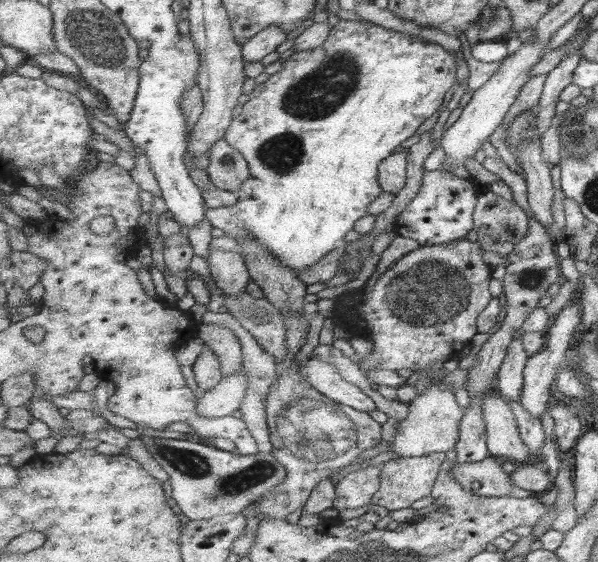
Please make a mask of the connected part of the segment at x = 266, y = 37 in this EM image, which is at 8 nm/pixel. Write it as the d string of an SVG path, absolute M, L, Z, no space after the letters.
M266 28L265 31L258 33L254 38L248 39L243 46L243 57L246 62L261 62L278 50L282 42L286 42L288 33L282 28Z

